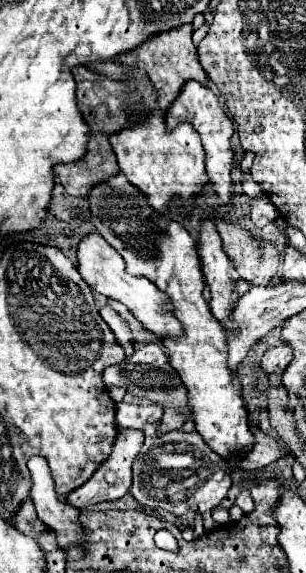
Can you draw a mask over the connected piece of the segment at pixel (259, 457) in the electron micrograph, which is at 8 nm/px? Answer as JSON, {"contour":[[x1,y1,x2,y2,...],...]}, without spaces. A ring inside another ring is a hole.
{"contour":[[256,428,256,442,250,450,242,452,238,458,230,460,236,468,242,470,258,470,268,466,270,462,278,460,280,456,286,456,286,450,268,434,264,434,260,428]]}

